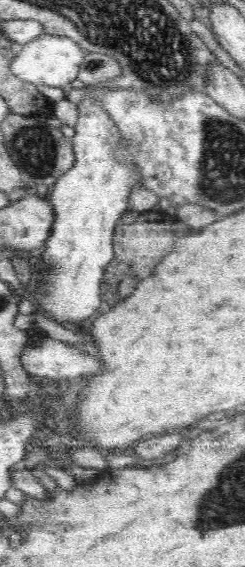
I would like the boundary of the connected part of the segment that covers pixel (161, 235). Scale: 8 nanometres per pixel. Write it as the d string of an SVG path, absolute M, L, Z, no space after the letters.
M144 211L131 224L119 222L114 227L112 237L114 258L109 266L105 268L104 284L110 284L116 289L123 278L134 276L141 281L143 278L150 276L162 257L172 252L174 241L186 232L188 232L188 225L178 221L176 216L170 216L166 212L154 214L152 211Z

